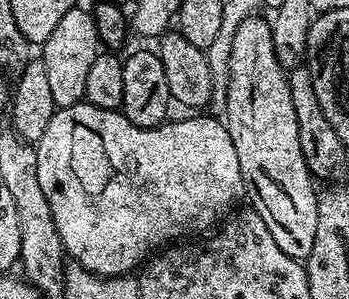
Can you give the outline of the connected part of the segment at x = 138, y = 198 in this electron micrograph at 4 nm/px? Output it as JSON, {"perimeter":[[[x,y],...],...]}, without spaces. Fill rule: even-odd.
{"perimeter":[[[85,100],[64,110],[56,109],[53,120],[49,120],[49,128],[45,128],[45,136],[41,136],[41,140],[35,146],[37,180],[41,184],[41,189],[45,191],[45,200],[49,200],[49,212],[53,212],[53,224],[57,224],[57,236],[61,236],[61,244],[66,257],[72,263],[83,266],[89,272],[101,275],[102,278],[130,275],[134,271],[131,269],[135,265],[138,267],[152,252],[166,247],[168,244],[178,243],[188,236],[199,236],[218,227],[240,205],[245,191],[241,176],[241,164],[237,164],[237,148],[233,148],[233,140],[229,136],[226,125],[218,117],[208,117],[183,118],[180,122],[168,120],[153,128],[141,128],[130,122],[119,110],[97,108]]]}

